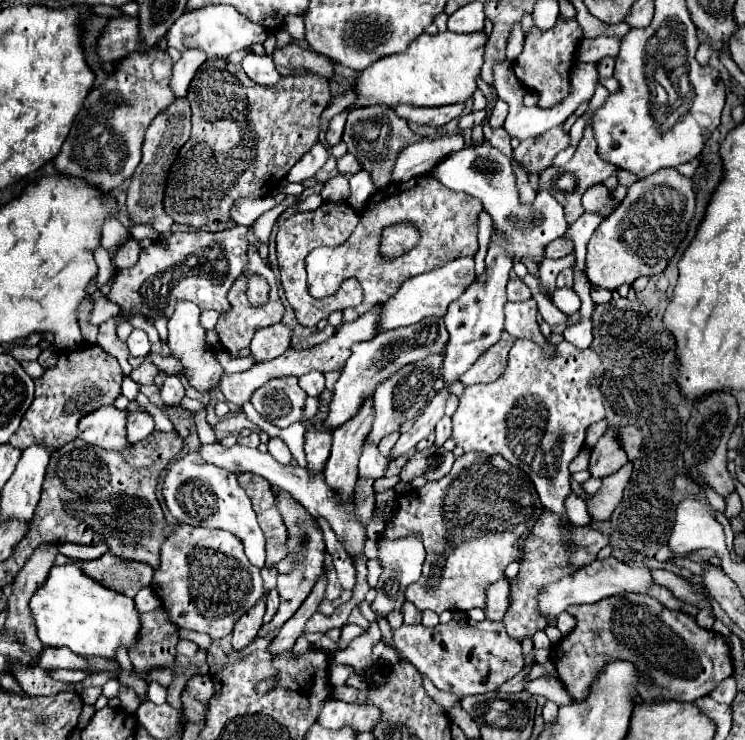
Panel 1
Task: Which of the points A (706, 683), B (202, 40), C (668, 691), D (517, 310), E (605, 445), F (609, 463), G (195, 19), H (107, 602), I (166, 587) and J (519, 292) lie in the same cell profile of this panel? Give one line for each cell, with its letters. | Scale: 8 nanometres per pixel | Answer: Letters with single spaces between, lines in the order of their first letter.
A C
B G
D
E F
H
I
J

